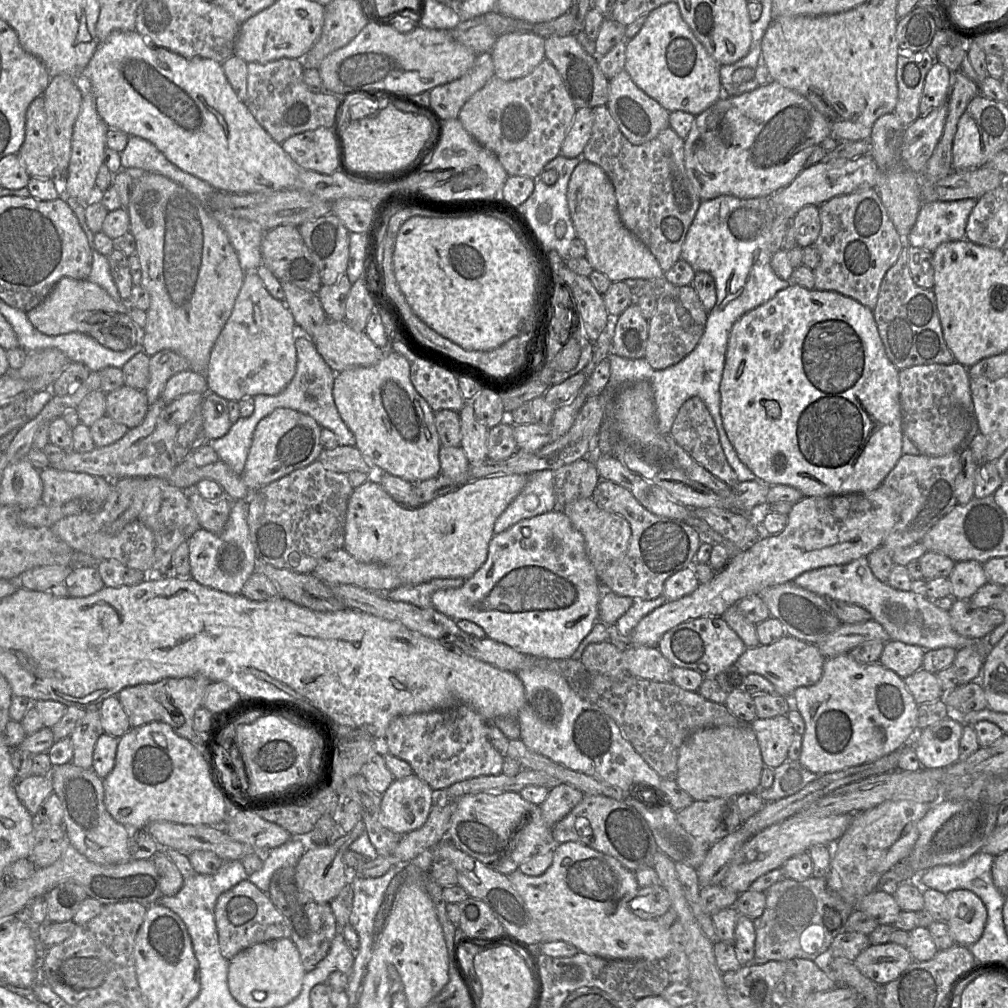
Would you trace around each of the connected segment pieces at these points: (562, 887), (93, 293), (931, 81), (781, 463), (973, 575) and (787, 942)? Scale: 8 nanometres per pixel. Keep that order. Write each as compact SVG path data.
M564 842L554 846L552 864L542 875L528 876L517 869L508 878L538 925L543 942L565 941L574 945L579 952L607 960L666 960L669 954L669 929L661 926L657 919L643 920L630 911L629 902L640 887L635 873L612 856L579 842Z
M63 277L41 304L26 313L31 324L48 336L80 332L114 351L140 346L142 331L129 315L126 302L116 302L105 289L88 279Z
M935 61L929 70L919 105L920 116L927 116L937 107L947 103L954 73Z
M790 284L765 304L742 315L733 325L720 382L720 413L725 432L741 462L762 482L783 484L798 489L804 497L868 492L879 487L895 467L902 453L903 422L900 404L899 372L887 357L873 311L838 292L808 290Z
M976 560L957 562L949 576L951 597L969 600L976 591L988 582L983 564Z
M809 877L805 881L783 879L770 886L763 914L753 919L755 945L753 964L769 961L808 959L829 956L833 939L845 930L845 924L855 910L837 892L827 887L825 877Z

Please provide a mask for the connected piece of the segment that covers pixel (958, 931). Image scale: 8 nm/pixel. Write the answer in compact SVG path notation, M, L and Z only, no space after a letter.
M954 890L947 894L950 934L957 945L969 947L982 936L987 922L987 908L972 891Z

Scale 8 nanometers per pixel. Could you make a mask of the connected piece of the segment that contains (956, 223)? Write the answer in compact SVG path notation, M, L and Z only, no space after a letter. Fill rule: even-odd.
M977 200L924 202L905 244L933 253L942 243L965 239L967 221Z

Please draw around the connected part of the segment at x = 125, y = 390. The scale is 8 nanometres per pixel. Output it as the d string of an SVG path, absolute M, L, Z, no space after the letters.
M122 386L106 393L106 413L129 429L138 426L146 417L149 401L144 390Z

